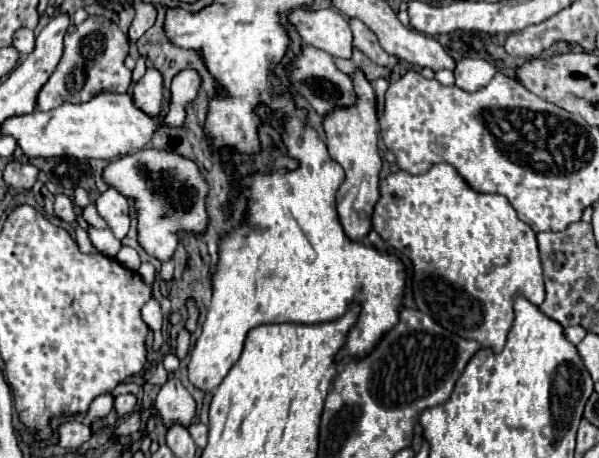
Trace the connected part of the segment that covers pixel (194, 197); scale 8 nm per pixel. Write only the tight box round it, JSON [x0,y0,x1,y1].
[103,149,209,263]

